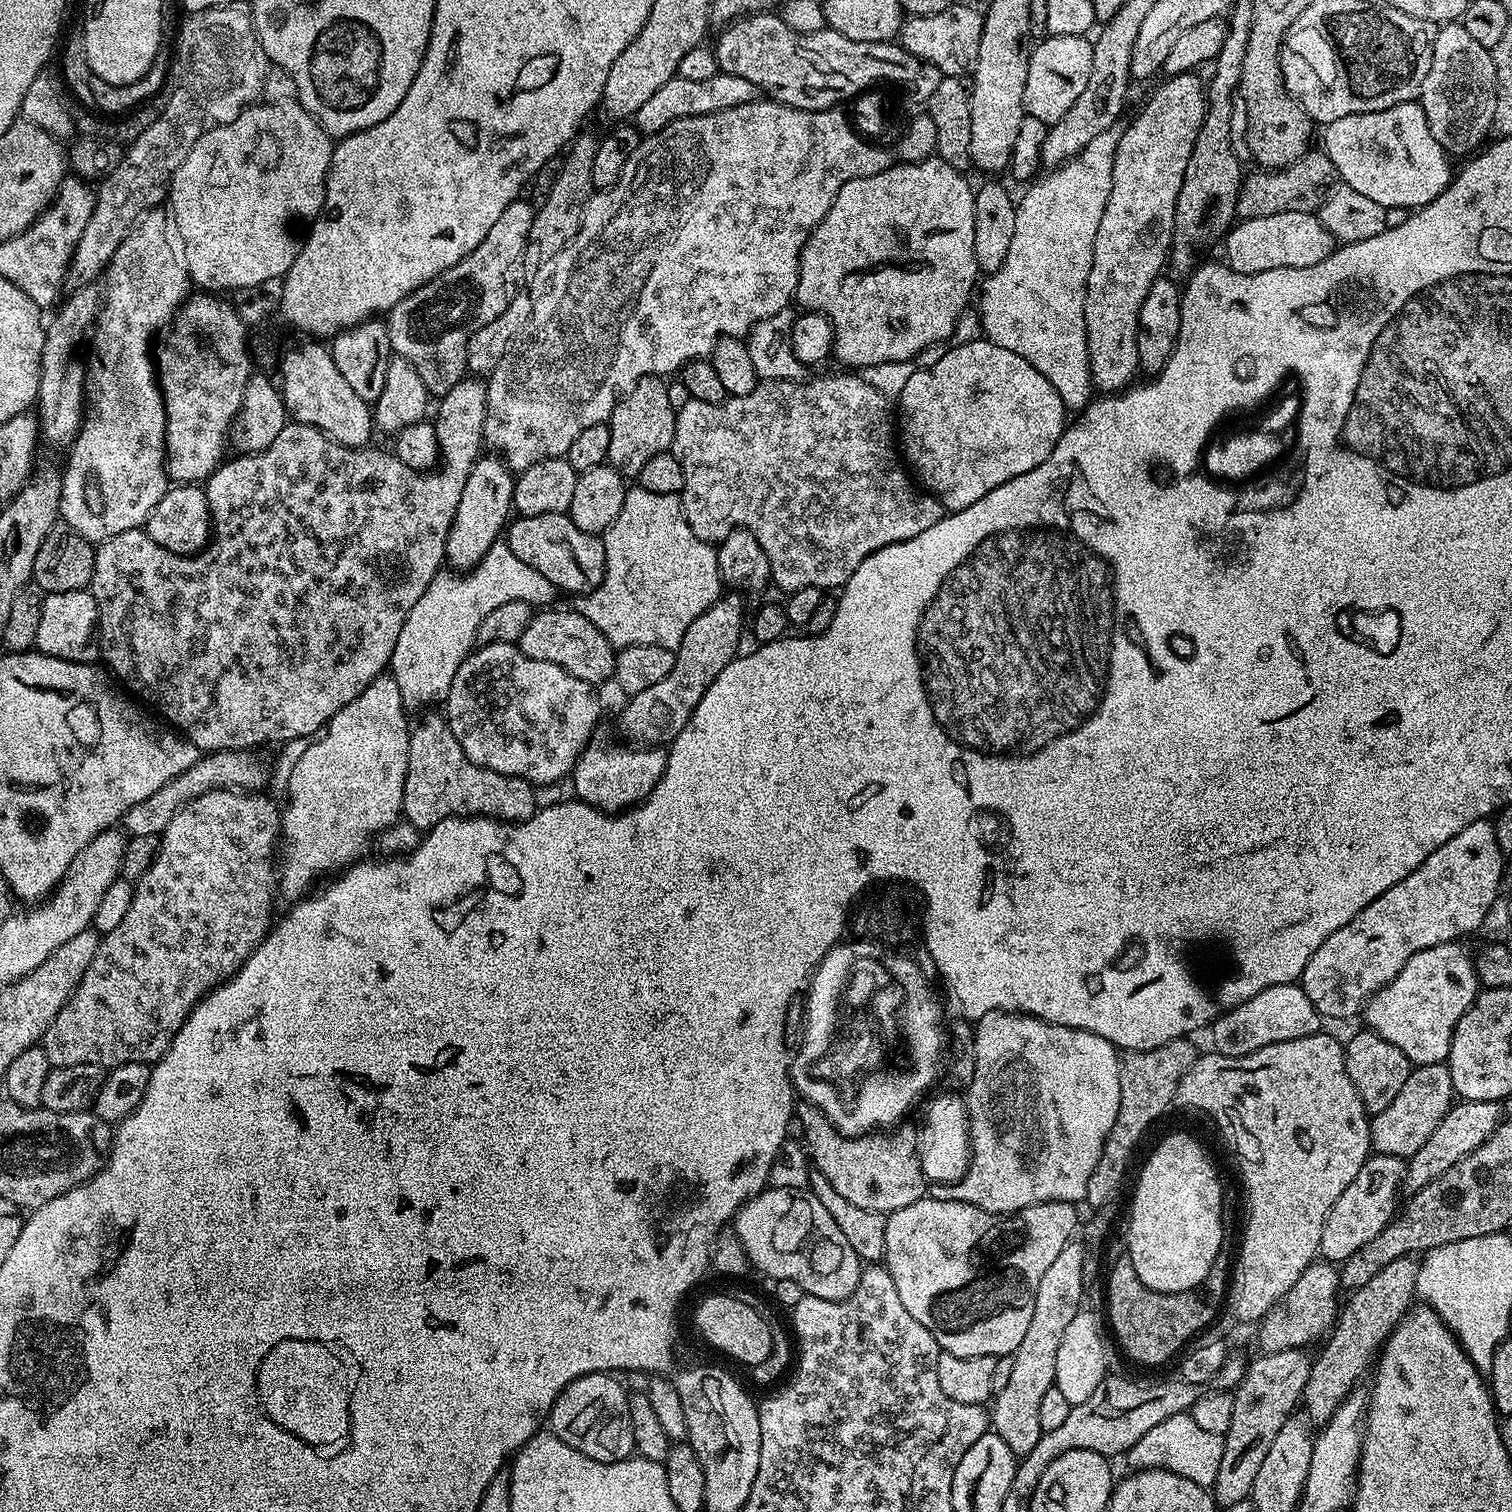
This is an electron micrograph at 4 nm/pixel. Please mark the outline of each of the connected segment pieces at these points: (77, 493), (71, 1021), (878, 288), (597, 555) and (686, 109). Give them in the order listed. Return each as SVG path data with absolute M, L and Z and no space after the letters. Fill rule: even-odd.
M152 210L147 213L137 223L131 231L128 232L128 236L125 240L123 240L122 243L118 246L118 250L112 255L112 261L108 264L108 267L106 269L106 278L108 276L108 285L103 285L102 288L102 307L100 309L99 316L96 317L96 327L94 332L94 344L96 340L96 344L98 347L100 347L100 353L97 354L97 356L89 355L86 360L86 380L89 385L92 384L96 388L100 388L96 392L96 397L91 397L90 400L90 407L87 409L86 415L83 417L82 423L80 425L80 432L76 436L76 439L72 441L70 445L70 451L67 453L68 456L68 469L65 467L62 472L62 479L60 481L60 516L62 517L62 520L69 524L70 527L73 528L74 531L77 531L78 534L82 535L82 537L86 540L89 540L91 542L99 542L101 540L109 540L110 538L114 538L114 534L122 534L126 530L134 530L135 528L147 525L148 522L148 516L150 513L154 510L154 506L158 506L158 502L162 502L162 498L166 495L168 492L168 489L170 487L170 477L168 474L168 470L166 467L166 441L168 438L168 409L166 407L166 401L164 399L164 393L162 391L161 385L158 383L158 368L157 365L154 363L153 357L152 360L150 357L148 357L148 343L152 340L152 335L155 334L156 331L161 328L161 330L167 329L169 325L171 325L172 321L176 319L177 312L180 311L181 308L184 306L185 300L189 299L190 293L193 291L194 285L192 282L192 275L188 273L188 267L186 266L186 262L184 261L183 255L178 251L177 245L174 243L172 245L172 240L170 237L168 237L168 228L170 232L170 220L167 215L166 217L163 216L162 213L160 213L160 210Z
M219 788L218 790L212 790L206 794L202 794L198 798L194 798L194 802L185 806L180 812L177 812L176 817L170 822L170 826L162 833L162 839L159 841L159 849L155 860L152 861L151 867L144 876L139 878L138 885L134 890L134 897L132 900L132 906L126 918L117 926L113 932L107 933L107 936L103 939L99 952L96 954L96 958L92 963L91 968L88 969L87 976L84 977L84 981L79 984L76 991L73 992L71 998L66 1002L66 1006L62 1006L62 1010L58 1014L58 1018L54 1018L54 1022L50 1022L50 1026L46 1030L42 1046L46 1050L46 1054L50 1058L53 1068L65 1068L66 1066L82 1066L83 1064L98 1064L105 1070L111 1070L122 1066L123 1064L146 1064L149 1066L155 1065L157 1060L161 1060L164 1057L172 1044L176 1041L176 1036L179 1035L185 1023L187 1023L192 1012L201 1004L201 1001L205 997L211 995L216 988L223 984L228 983L240 968L247 963L248 959L264 940L264 937L268 935L270 931L270 923L268 919L272 916L272 907L276 904L276 894L278 895L278 845L282 840L282 808L278 803L275 804L268 796L263 796L265 793L260 790L233 790L230 788Z
M939 158L917 160L915 164L895 164L893 168L882 170L878 174L859 176L842 186L830 206L826 210L826 218L818 222L818 226L808 235L808 241L800 255L800 277L794 297L801 309L820 312L832 322L832 351L835 359L840 359L848 370L863 370L870 366L878 366L886 362L915 361L916 356L926 346L944 344L951 341L956 330L958 318L969 307L968 299L973 299L977 287L978 269L974 258L974 202L976 194L973 185L964 181L965 173L961 169L950 166Z
M565 513L513 519L506 528L506 542L525 569L532 571L533 568L542 579L564 592L572 592L573 597L587 596L604 581L606 550L603 539L597 533L578 530L571 516Z
M717 71L714 78L705 78L703 82L675 76L666 86L661 86L649 100L638 109L634 117L634 127L644 136L652 136L662 131L670 122L681 120L687 116L705 116L721 112L723 108L737 108L743 104L754 104L758 99L758 90L754 82L746 82L739 75Z

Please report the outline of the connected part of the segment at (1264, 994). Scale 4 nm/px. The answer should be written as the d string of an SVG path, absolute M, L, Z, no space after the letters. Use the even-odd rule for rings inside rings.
M1299 983L1279 984L1254 994L1254 998L1246 998L1246 1002L1238 1006L1221 1011L1210 1025L1211 1047L1227 1056L1245 1056L1262 1046L1312 1036L1321 1028L1322 1017L1314 1010L1314 1002L1306 998L1303 987Z

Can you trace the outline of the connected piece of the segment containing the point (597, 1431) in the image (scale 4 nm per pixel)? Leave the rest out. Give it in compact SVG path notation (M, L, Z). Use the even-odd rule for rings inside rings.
M591 1372L566 1386L558 1394L550 1417L551 1431L562 1442L574 1446L591 1460L603 1464L629 1459L634 1452L634 1434L630 1430L629 1393L624 1392L615 1375Z

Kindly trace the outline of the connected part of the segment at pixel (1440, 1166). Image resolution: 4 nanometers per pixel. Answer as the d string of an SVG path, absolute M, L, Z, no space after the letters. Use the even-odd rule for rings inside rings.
M1460 1100L1453 1103L1452 1109L1438 1122L1434 1134L1426 1138L1426 1142L1413 1156L1407 1157L1404 1169L1403 1191L1413 1194L1422 1190L1432 1179L1446 1173L1450 1166L1454 1166L1464 1155L1476 1150L1480 1144L1486 1142L1497 1127L1502 1123L1502 1108L1494 1100Z

